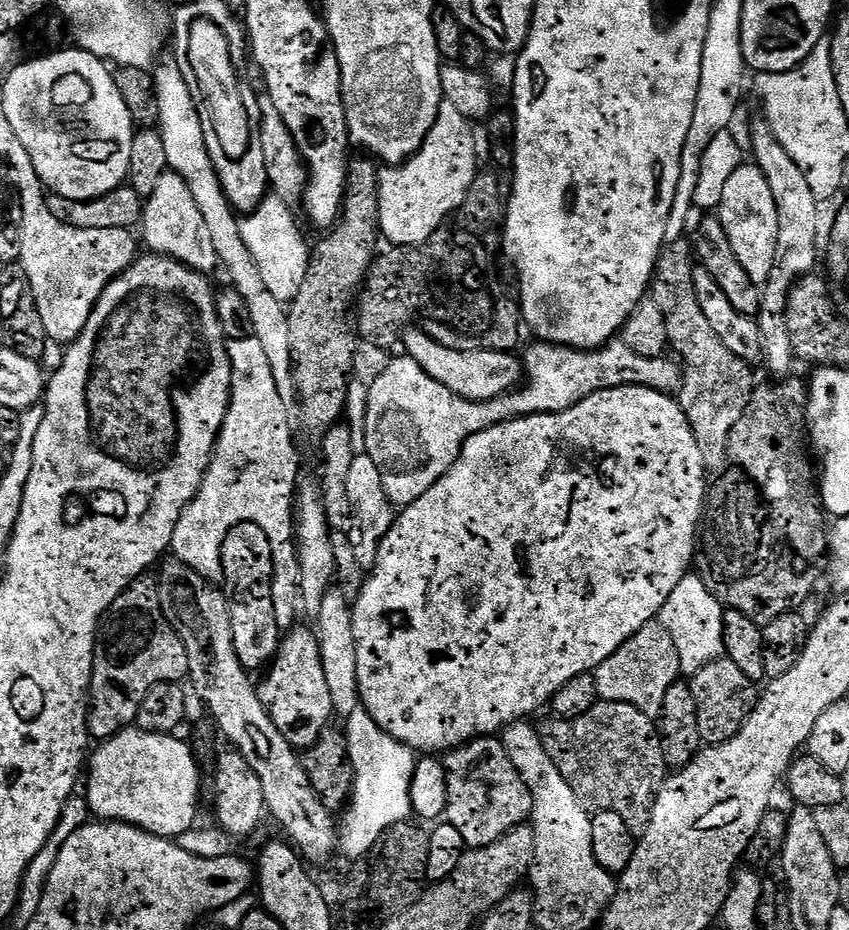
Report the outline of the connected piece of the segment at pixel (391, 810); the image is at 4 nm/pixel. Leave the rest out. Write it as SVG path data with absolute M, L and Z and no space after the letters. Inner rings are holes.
M372 724L357 732L347 733L350 762L354 766L356 781L352 787L352 798L346 805L342 823L338 828L338 848L341 853L363 858L382 838L390 826L409 819L413 815L410 802L410 782L418 759L417 753L398 738L386 734L382 726Z

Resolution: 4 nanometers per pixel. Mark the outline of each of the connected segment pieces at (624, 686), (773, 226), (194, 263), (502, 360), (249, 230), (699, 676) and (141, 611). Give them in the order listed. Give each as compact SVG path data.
M658 620L649 621L595 669L596 694L601 700L636 705L648 717L655 719L662 711L666 692L681 677L680 668L674 638Z
M744 162L734 170L722 191L718 215L726 234L730 234L730 246L740 263L740 272L748 275L756 286L762 286L770 278L770 270L774 270L778 210L774 206L774 194L770 194L770 185L766 182L766 174L762 174L755 163Z
M164 172L158 181L158 190L147 197L142 217L143 228L144 240L155 255L168 256L205 274L212 274L218 268L214 238L210 238L210 230L202 218L202 210L198 210L198 202L194 202L194 194L190 194L190 186L186 186L177 172Z
M409 327L405 331L402 337L403 351L414 358L414 362L418 362L418 366L422 366L432 378L467 400L493 400L513 391L525 379L526 373L519 355L492 352L481 346L450 349L428 336L423 327L416 327Z
M268 194L256 208L241 219L242 242L250 254L254 254L254 262L258 262L258 270L262 270L262 282L266 282L270 294L274 298L290 302L302 287L302 278L306 278L310 244L304 241L300 228L296 225L293 209L282 198Z
M727 658L702 666L702 670L698 670L690 677L690 685L697 707L698 730L701 731L701 738L705 745L721 744L734 738L734 734L742 730L742 726L756 708L757 681L746 678L741 668L734 666L734 662Z
M145 574L139 576L131 586L126 589L119 598L115 600L108 607L104 614L104 619L101 620L98 632L98 639L96 641L96 653L94 654L94 662L92 663L92 683L90 685L90 703L88 706L88 734L93 741L103 742L116 736L119 732L124 731L125 728L136 724L136 715L142 706L142 702L146 698L146 694L155 684L166 684L169 682L180 682L188 676L188 655L186 654L186 646L182 642L180 635L176 633L170 626L170 622L164 617L164 611L160 605L160 585L157 577L152 574Z

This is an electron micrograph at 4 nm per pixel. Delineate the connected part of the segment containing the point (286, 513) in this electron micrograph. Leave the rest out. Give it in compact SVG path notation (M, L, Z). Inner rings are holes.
M253 335L241 340L228 340L228 353L230 354L230 366L232 367L232 397L226 410L226 418L220 427L219 436L216 437L216 450L212 454L212 461L208 464L208 472L204 475L202 486L198 490L196 497L182 510L182 518L178 518L178 526L174 526L174 538L172 539L170 552L175 559L180 560L186 566L190 566L190 570L202 574L202 578L213 582L220 582L224 579L224 571L222 570L222 542L226 542L226 534L230 534L230 530L239 524L257 524L258 526L262 526L262 530L266 530L266 534L270 538L272 557L274 558L274 566L276 567L276 575L274 577L276 614L280 618L281 629L287 630L297 623L296 608L298 612L298 597L300 596L300 554L296 546L296 530L294 527L294 501L298 491L298 481L302 476L302 473L300 473L300 456L296 453L295 442L292 441L292 424L288 421L291 420L290 414L286 410L282 398L278 398L278 386L274 386L274 370L270 368L270 361L266 358L266 350L262 348L262 342L258 342Z

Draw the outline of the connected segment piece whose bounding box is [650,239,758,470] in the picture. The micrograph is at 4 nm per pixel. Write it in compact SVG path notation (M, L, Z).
M687 239L665 245L656 263L656 275L650 285L650 298L658 302L662 314L666 314L668 343L682 365L682 379L678 399L680 409L686 414L702 450L705 469L720 470L728 458L728 443L738 418L750 406L750 398L758 387L752 377L753 365L747 364L722 343L714 334L714 326L702 314L700 299L696 293L696 268L694 248Z

